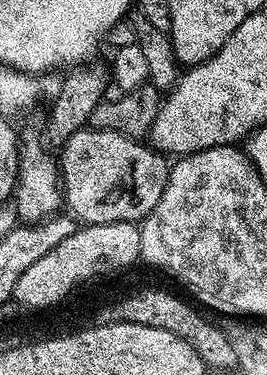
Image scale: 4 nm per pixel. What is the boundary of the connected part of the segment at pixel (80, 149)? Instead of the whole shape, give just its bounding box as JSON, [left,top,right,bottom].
[60,125,170,225]

